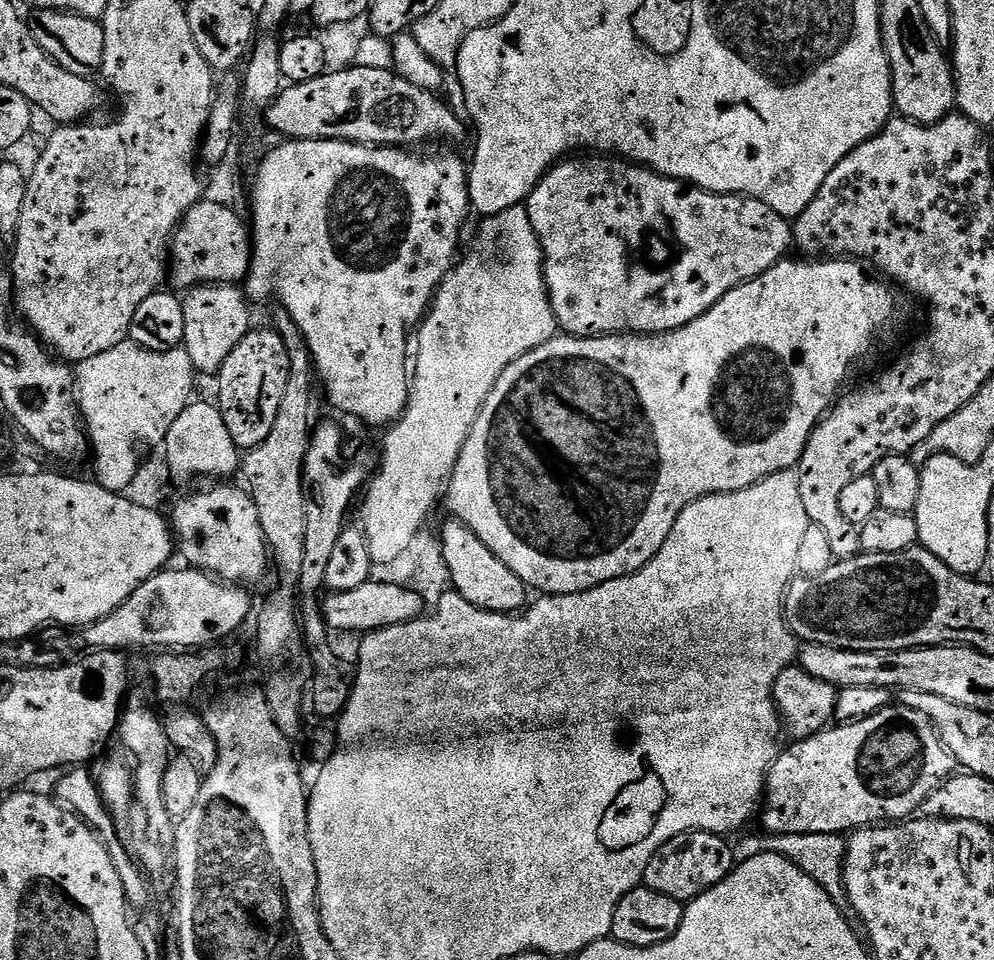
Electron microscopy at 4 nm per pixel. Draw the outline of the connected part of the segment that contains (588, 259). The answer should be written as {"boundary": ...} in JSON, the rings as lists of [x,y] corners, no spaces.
{"boundary":[[[565,158],[559,164],[553,164],[526,201],[530,226],[534,226],[534,234],[538,234],[544,255],[544,281],[548,287],[548,301],[552,304],[557,325],[567,335],[582,337],[673,332],[675,328],[686,326],[706,314],[730,290],[766,274],[766,270],[789,255],[788,247],[793,247],[793,225],[785,217],[770,210],[766,202],[758,202],[749,196],[707,192],[705,188],[697,188],[683,180],[674,180],[671,176],[662,176],[650,168],[631,162],[617,162],[612,158],[576,159],[580,158]]]}

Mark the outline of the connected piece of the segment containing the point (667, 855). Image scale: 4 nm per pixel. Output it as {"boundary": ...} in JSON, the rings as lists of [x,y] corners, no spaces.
{"boundary":[[[683,832],[670,838],[670,842],[663,844],[654,858],[650,858],[642,884],[650,890],[658,890],[658,894],[666,894],[666,898],[687,902],[718,886],[733,867],[732,844],[725,837],[712,832]]]}

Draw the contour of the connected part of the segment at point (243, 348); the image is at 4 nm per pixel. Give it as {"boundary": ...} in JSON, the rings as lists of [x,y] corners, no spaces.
{"boundary":[[[271,326],[253,327],[246,338],[234,346],[230,358],[222,362],[218,373],[218,407],[226,422],[226,430],[230,430],[230,438],[234,438],[237,448],[251,450],[270,438],[270,430],[274,430],[274,418],[278,418],[278,406],[282,406],[289,378],[290,354],[286,354],[286,342],[282,342]]]}

